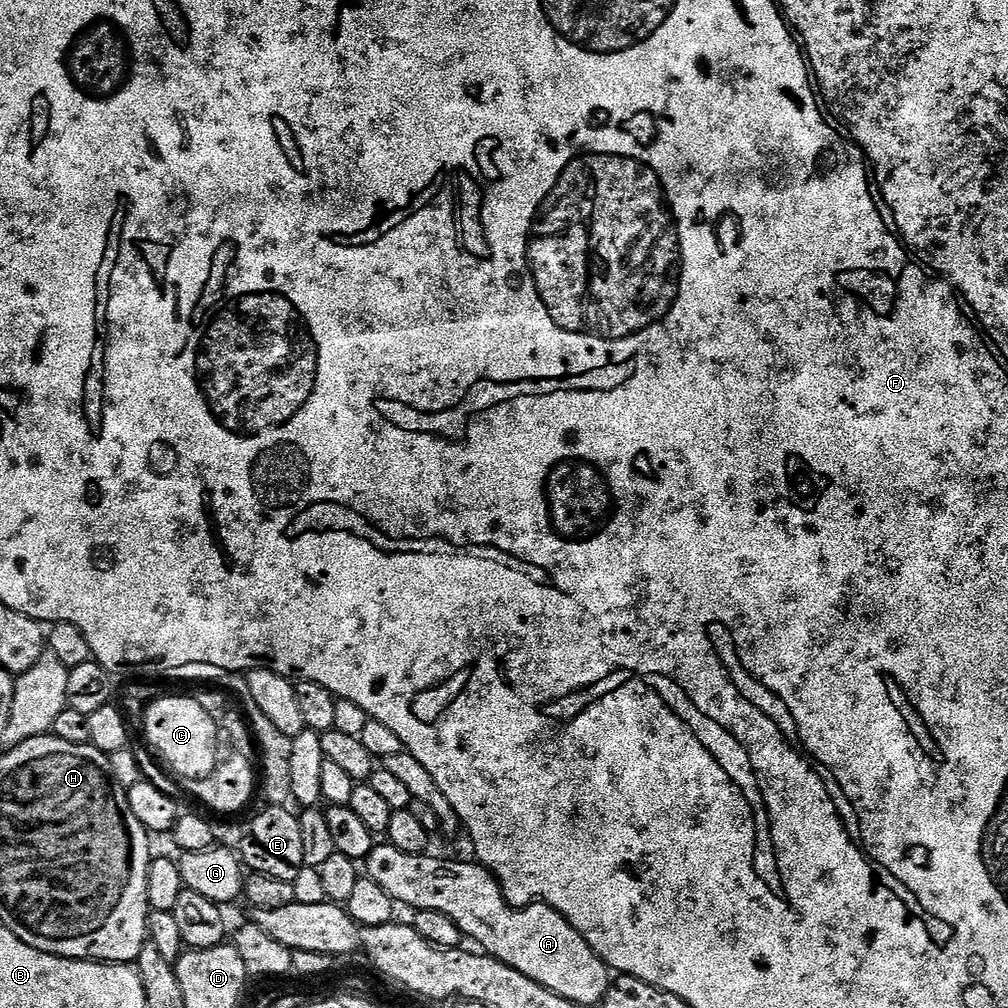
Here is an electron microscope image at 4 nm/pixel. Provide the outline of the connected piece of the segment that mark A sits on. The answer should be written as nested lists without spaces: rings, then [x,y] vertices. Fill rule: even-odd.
[[[387,842],[377,843],[375,850],[368,855],[366,872],[369,877],[390,894],[397,905],[409,904],[412,910],[438,910],[446,914],[464,931],[465,937],[477,940],[483,951],[493,956],[501,964],[508,964],[515,972],[526,974],[542,988],[550,990],[556,996],[566,998],[574,1006],[580,1004],[599,1005],[608,993],[610,969],[582,938],[582,934],[558,910],[548,904],[534,903],[526,908],[513,908],[504,896],[504,889],[499,880],[479,862],[467,864],[464,860],[439,860],[433,854],[415,856],[402,854]]]

